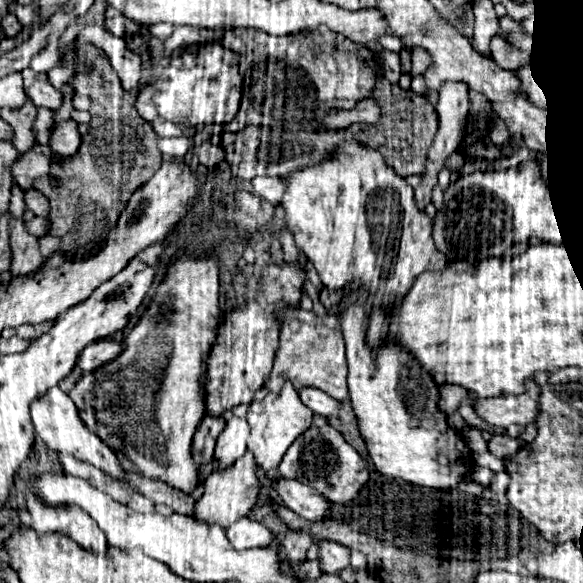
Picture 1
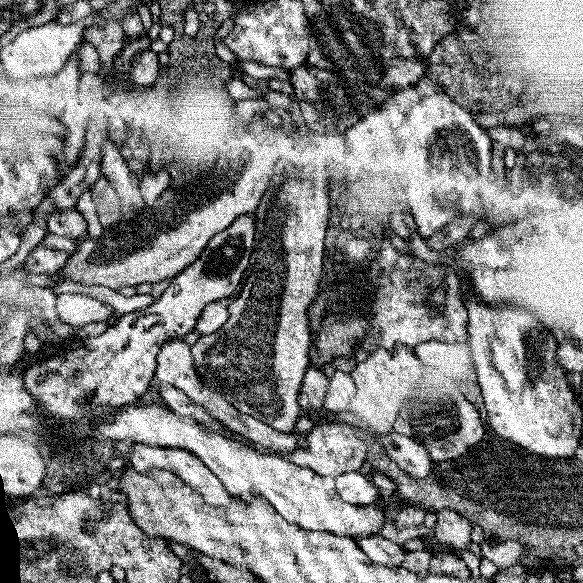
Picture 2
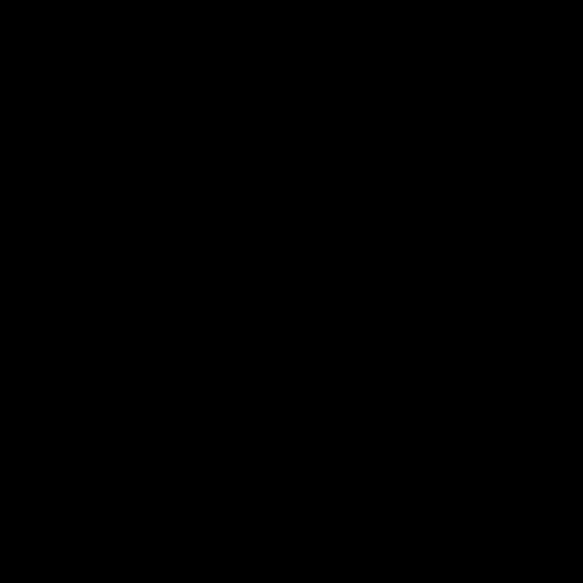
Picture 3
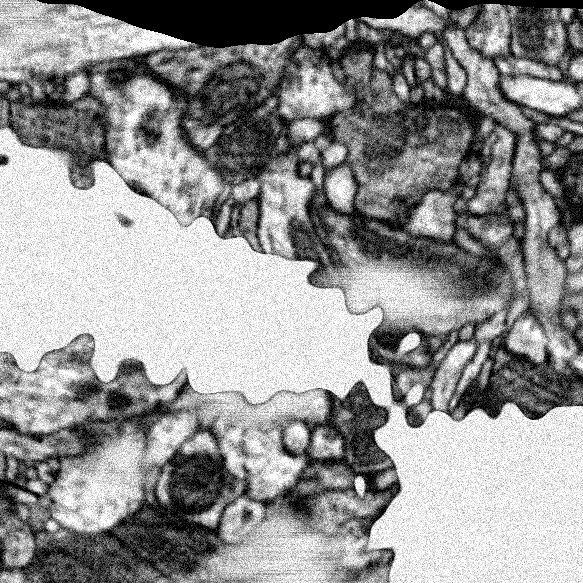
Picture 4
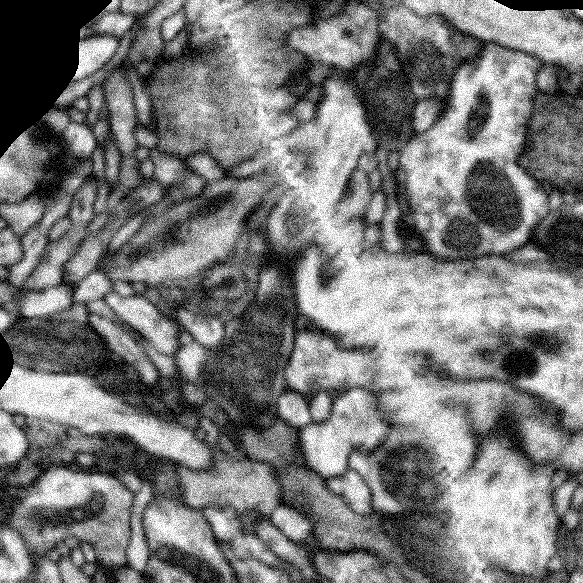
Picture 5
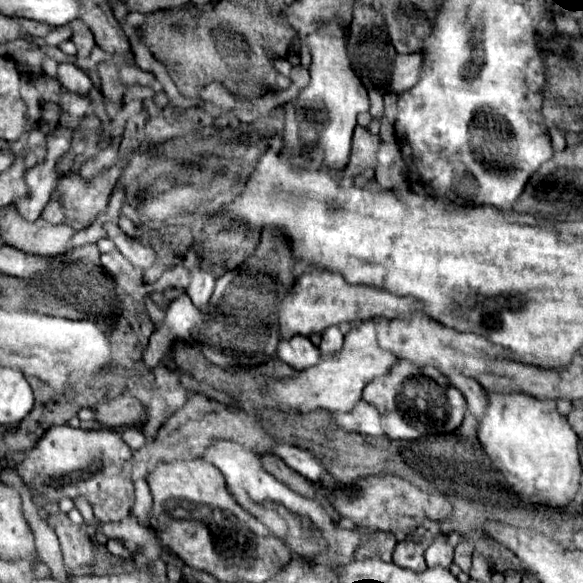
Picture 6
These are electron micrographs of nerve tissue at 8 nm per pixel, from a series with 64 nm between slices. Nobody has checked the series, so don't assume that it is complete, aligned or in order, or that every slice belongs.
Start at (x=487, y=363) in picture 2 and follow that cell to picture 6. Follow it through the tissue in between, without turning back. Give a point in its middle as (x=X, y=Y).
(x=530, y=443)

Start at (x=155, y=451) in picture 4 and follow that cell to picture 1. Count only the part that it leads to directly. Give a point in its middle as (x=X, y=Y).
(x=321, y=403)

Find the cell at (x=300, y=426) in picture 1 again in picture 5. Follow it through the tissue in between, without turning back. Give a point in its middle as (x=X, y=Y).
(x=354, y=426)

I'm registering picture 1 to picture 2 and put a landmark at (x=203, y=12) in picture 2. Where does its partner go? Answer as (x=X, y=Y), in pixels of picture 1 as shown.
(x=123, y=75)

